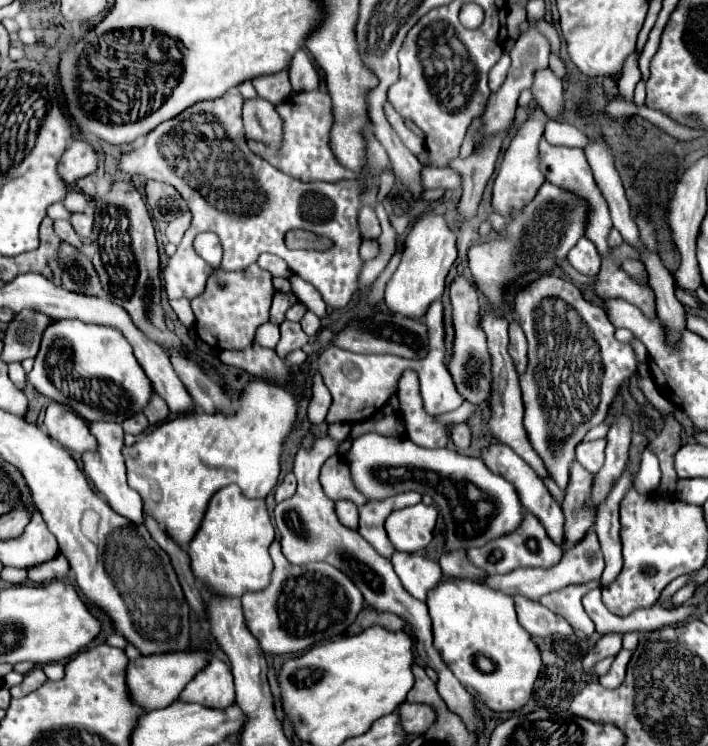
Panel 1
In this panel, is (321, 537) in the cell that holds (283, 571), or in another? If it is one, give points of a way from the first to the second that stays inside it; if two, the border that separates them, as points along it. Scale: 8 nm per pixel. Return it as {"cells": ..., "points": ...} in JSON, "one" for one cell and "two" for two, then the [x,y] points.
{"cells":"two","points":[[278,538],[281,541],[282,553],[290,563],[294,565],[307,565],[311,562],[323,561],[351,577],[354,582]]}

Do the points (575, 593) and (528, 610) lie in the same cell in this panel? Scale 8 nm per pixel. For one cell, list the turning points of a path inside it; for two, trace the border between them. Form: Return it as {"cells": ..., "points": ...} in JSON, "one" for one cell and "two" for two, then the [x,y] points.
{"cells":"two","points":[[539,601],[544,607],[564,617],[574,629]]}

